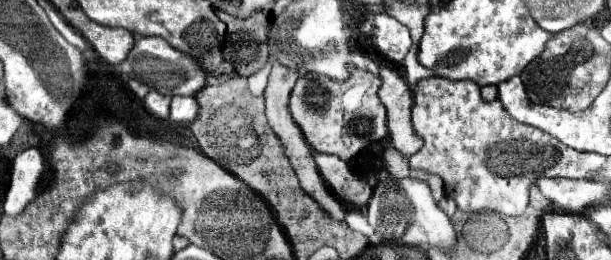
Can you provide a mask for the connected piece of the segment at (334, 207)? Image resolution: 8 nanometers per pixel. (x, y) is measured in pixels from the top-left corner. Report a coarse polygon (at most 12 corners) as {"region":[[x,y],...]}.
{"region":[[272,65],[264,91],[268,123],[302,189],[332,219],[344,207],[326,189],[308,143],[288,111],[298,73]]}

